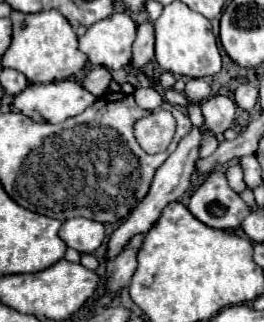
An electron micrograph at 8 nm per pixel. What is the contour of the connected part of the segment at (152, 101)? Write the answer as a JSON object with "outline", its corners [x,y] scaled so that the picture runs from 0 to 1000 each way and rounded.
{"outline":[[[530,270],[530,276],[515,276],[508,307],[523,314],[523,326],[538,339],[561,339],[561,345],[583,345],[583,339],[598,339],[621,320],[614,295],[591,276],[576,276],[576,270],[553,270],[553,276]]]}

